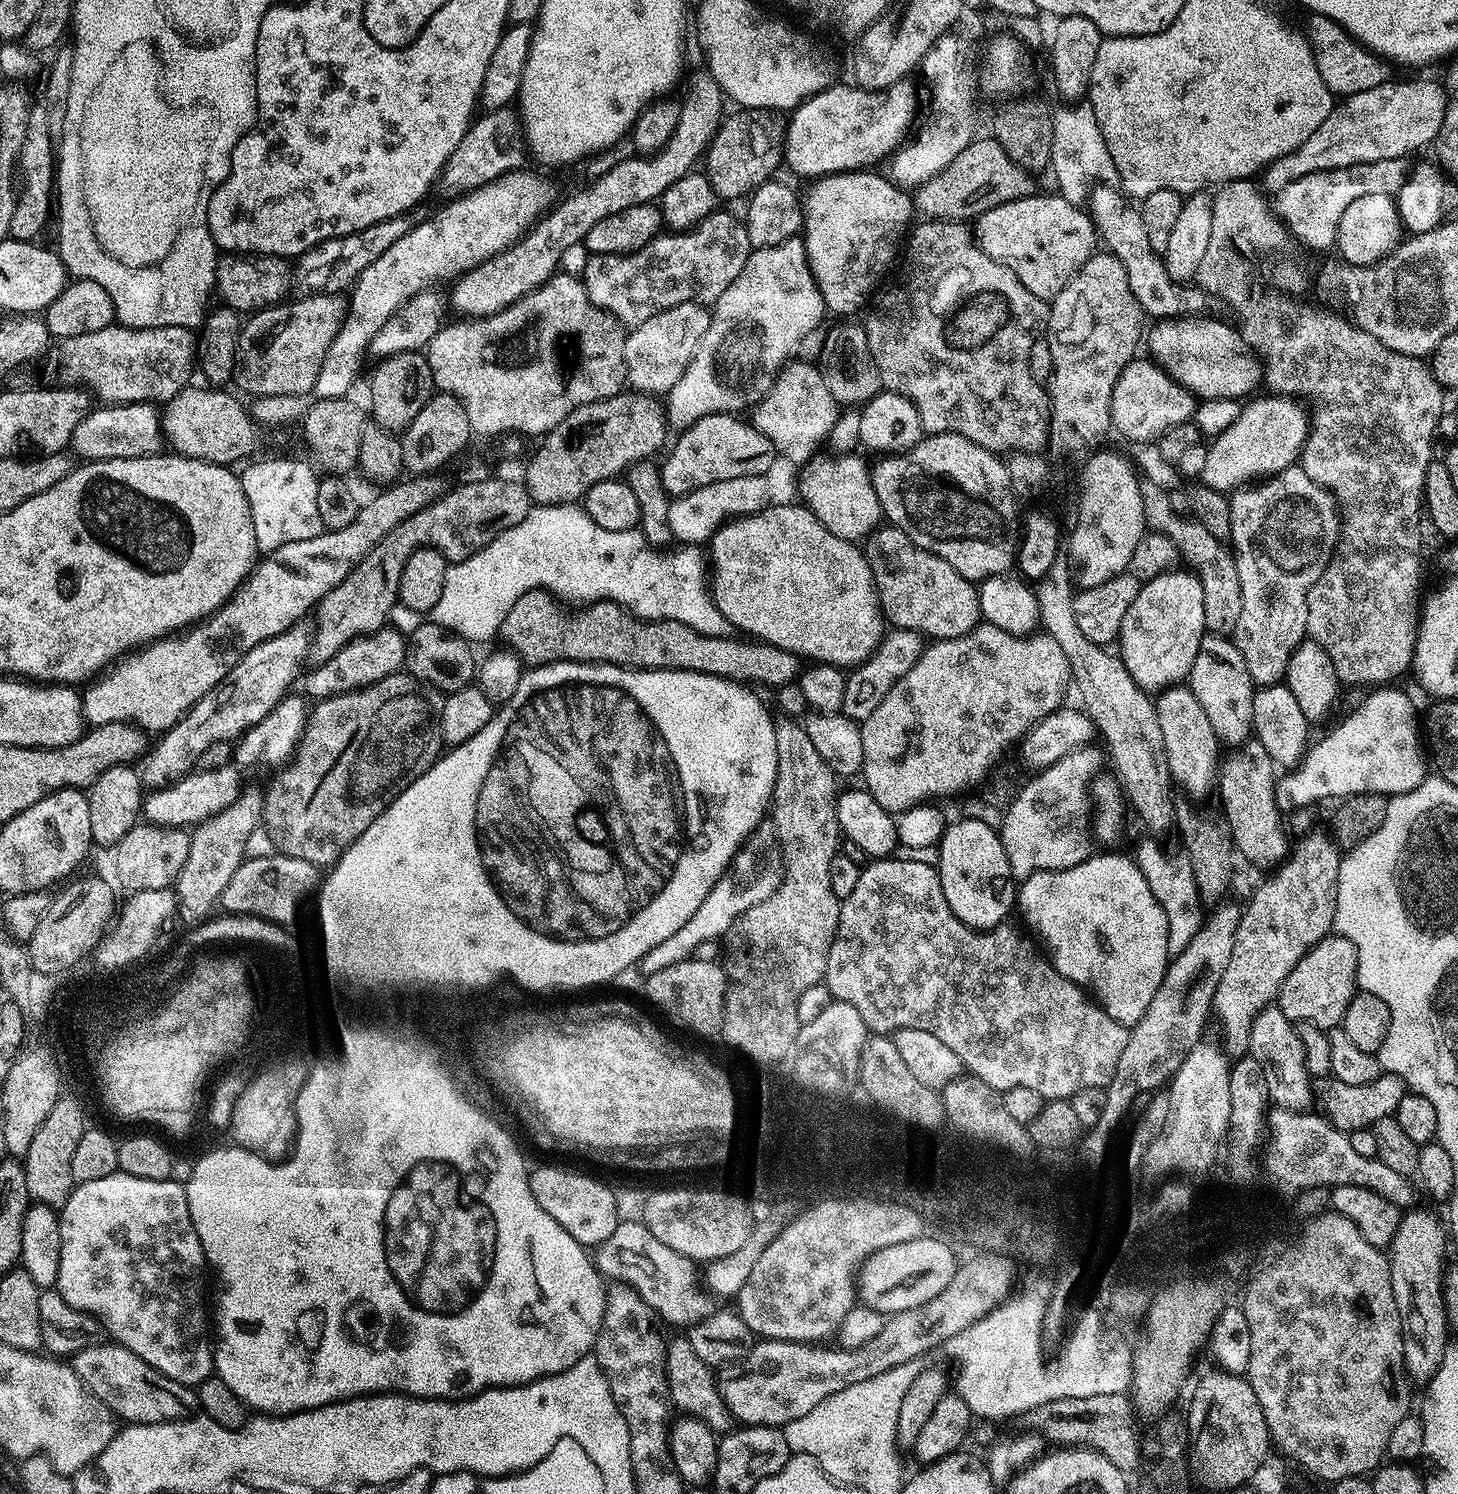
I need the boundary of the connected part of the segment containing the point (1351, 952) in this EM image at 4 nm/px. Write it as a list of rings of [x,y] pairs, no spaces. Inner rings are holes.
[[[1339,934],[1323,936],[1309,952],[1286,974],[1278,997],[1282,1014],[1293,1022],[1313,1024],[1325,1030],[1341,1027],[1344,1023],[1346,1006],[1356,996],[1358,985],[1358,954],[1354,942]]]

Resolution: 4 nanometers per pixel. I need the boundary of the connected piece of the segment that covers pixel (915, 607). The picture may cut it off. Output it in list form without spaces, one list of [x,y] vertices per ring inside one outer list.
[[[881,526],[867,537],[867,544],[868,565],[872,568],[872,577],[876,582],[876,592],[880,595],[881,607],[887,619],[891,623],[893,620],[896,628],[910,628],[936,640],[949,640],[973,632],[977,624],[981,623],[980,593],[977,585],[962,578],[962,574],[958,574],[958,570],[954,570],[950,562],[922,550],[922,546],[915,544],[901,528]]]

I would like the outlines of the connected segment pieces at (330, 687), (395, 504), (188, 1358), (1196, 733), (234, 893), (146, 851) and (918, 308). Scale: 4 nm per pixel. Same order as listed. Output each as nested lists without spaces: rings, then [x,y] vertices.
[[[385,626],[369,636],[360,636],[357,640],[351,640],[334,658],[330,658],[324,664],[315,665],[311,670],[305,671],[304,692],[313,696],[313,701],[328,700],[332,696],[341,696],[347,692],[357,692],[360,688],[370,686],[390,674],[401,671],[404,668],[404,655],[406,654],[406,636],[396,628]]]
[[[416,474],[408,478],[412,480],[401,479],[377,491],[380,493],[373,500],[365,499],[350,526],[325,530],[302,542],[286,542],[286,546],[267,553],[239,591],[208,619],[183,634],[143,647],[131,657],[132,661],[123,659],[103,675],[102,680],[89,683],[88,693],[82,696],[85,721],[92,726],[133,722],[157,732],[171,728],[211,688],[217,688],[254,646],[301,623],[304,615],[307,612],[309,615],[322,597],[330,594],[346,574],[353,572],[358,562],[362,562],[398,522],[406,522],[410,514],[418,514],[418,510],[444,495],[446,484],[440,478],[436,474]]]
[[[116,1171],[114,1174],[106,1174],[106,1178],[94,1178],[94,1182],[82,1182],[72,1189],[70,1198],[58,1210],[60,1217],[60,1233],[62,1234],[62,1258],[58,1258],[58,1278],[54,1288],[60,1293],[74,1310],[82,1310],[96,1319],[97,1325],[109,1332],[111,1339],[124,1348],[138,1354],[150,1366],[162,1370],[174,1382],[200,1385],[214,1372],[214,1344],[208,1341],[208,1308],[204,1305],[204,1272],[206,1273],[206,1261],[202,1242],[198,1238],[198,1230],[194,1230],[194,1222],[190,1218],[190,1206],[188,1205],[188,1189],[176,1178],[166,1180],[151,1180],[150,1178],[134,1178],[134,1174]]]
[[[1187,686],[1165,688],[1154,700],[1158,714],[1158,727],[1162,729],[1162,742],[1166,746],[1166,762],[1172,775],[1172,783],[1177,789],[1185,792],[1192,802],[1204,800],[1213,795],[1218,784],[1218,769],[1222,745],[1214,734],[1214,726],[1210,726],[1210,718],[1206,718],[1206,710],[1202,710],[1202,702],[1194,698],[1192,689]]]
[[[279,854],[256,856],[245,859],[244,863],[234,870],[234,878],[226,882],[226,890],[220,895],[219,907],[225,913],[238,915],[256,915],[280,925],[291,925],[296,916],[296,907],[311,894],[317,891],[322,880],[321,869],[302,858],[290,858]]]
[[[138,822],[114,849],[116,876],[128,887],[129,893],[150,891],[158,894],[163,888],[171,889],[175,885],[189,850],[190,836],[184,828],[164,828],[161,824]]]
[[[931,218],[925,219],[923,222],[925,224],[918,225],[916,229],[913,227],[907,233],[902,255],[898,260],[900,269],[897,270],[896,277],[893,278],[892,284],[886,286],[884,284],[875,293],[874,299],[867,309],[867,312],[869,311],[868,317],[862,320],[862,327],[870,346],[870,354],[878,366],[884,388],[894,394],[902,394],[914,402],[914,406],[918,410],[918,418],[922,418],[925,433],[953,432],[954,434],[962,434],[962,438],[970,438],[970,442],[997,454],[1043,453],[1049,443],[1053,410],[1045,385],[1036,380],[1031,373],[1030,354],[1033,340],[1037,338],[1038,334],[1045,331],[1049,318],[1049,301],[1035,296],[1033,292],[1028,290],[1018,278],[1018,274],[1008,268],[1008,265],[987,256],[974,239],[973,229],[967,223]]]

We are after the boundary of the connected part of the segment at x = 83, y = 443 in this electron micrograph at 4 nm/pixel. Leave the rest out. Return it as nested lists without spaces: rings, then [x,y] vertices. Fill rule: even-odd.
[[[109,404],[96,407],[88,411],[78,426],[74,426],[70,448],[77,457],[81,456],[81,461],[142,458],[157,455],[161,451],[162,420],[153,405]]]

